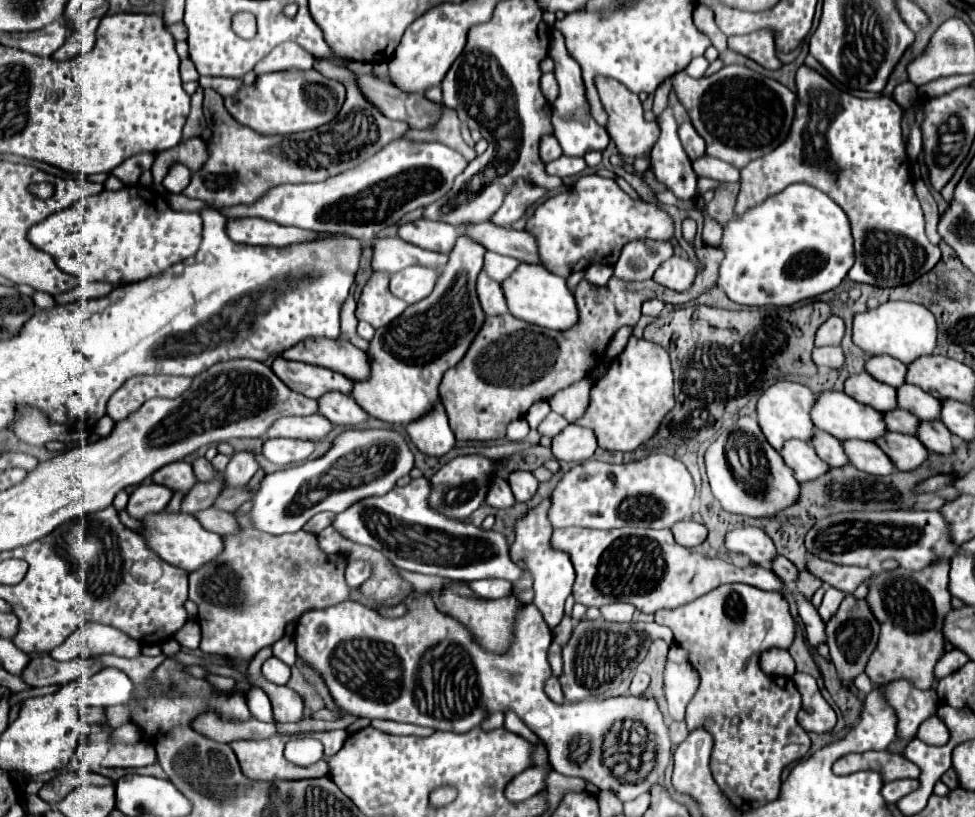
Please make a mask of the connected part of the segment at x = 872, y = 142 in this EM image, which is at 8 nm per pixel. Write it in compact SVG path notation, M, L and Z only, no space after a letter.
M801 66L797 70L797 106L791 132L779 148L749 162L741 170L741 190L737 196L735 214L743 214L747 208L785 190L789 184L811 184L827 196L831 196L843 208L851 222L855 240L855 264L847 274L849 280L881 288L895 288L917 280L941 260L941 250L939 246L931 244L925 234L923 210L915 196L913 182L909 176L901 118L903 110L895 100L887 96L877 96L871 100L855 98L835 88L819 72Z

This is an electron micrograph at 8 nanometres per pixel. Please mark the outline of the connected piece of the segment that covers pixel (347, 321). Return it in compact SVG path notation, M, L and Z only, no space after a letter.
M349 296L347 302L345 302L345 306L343 306L343 312L341 312L341 334L343 334L345 338L349 338L351 344L355 344L355 346L361 348L363 352L367 352L367 350L369 350L369 342L363 340L363 338L359 338L357 332L355 332L355 328L357 328L355 300L353 300L353 296Z

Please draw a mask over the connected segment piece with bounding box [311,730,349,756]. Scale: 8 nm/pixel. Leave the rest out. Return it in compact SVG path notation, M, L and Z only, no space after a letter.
M332 730L330 732L311 734L311 736L317 738L317 740L321 740L323 746L325 746L325 754L331 756L331 754L335 754L337 750L343 748L343 744L345 744L345 740L347 740L349 734L347 734L347 730Z

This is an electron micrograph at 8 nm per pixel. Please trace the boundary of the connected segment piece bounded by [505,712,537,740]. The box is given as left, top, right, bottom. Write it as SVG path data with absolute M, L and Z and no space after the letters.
M505 712L505 728L511 730L511 732L515 732L515 734L519 734L519 736L523 736L525 740L537 738L537 736L535 736L535 734L517 718L515 712Z

